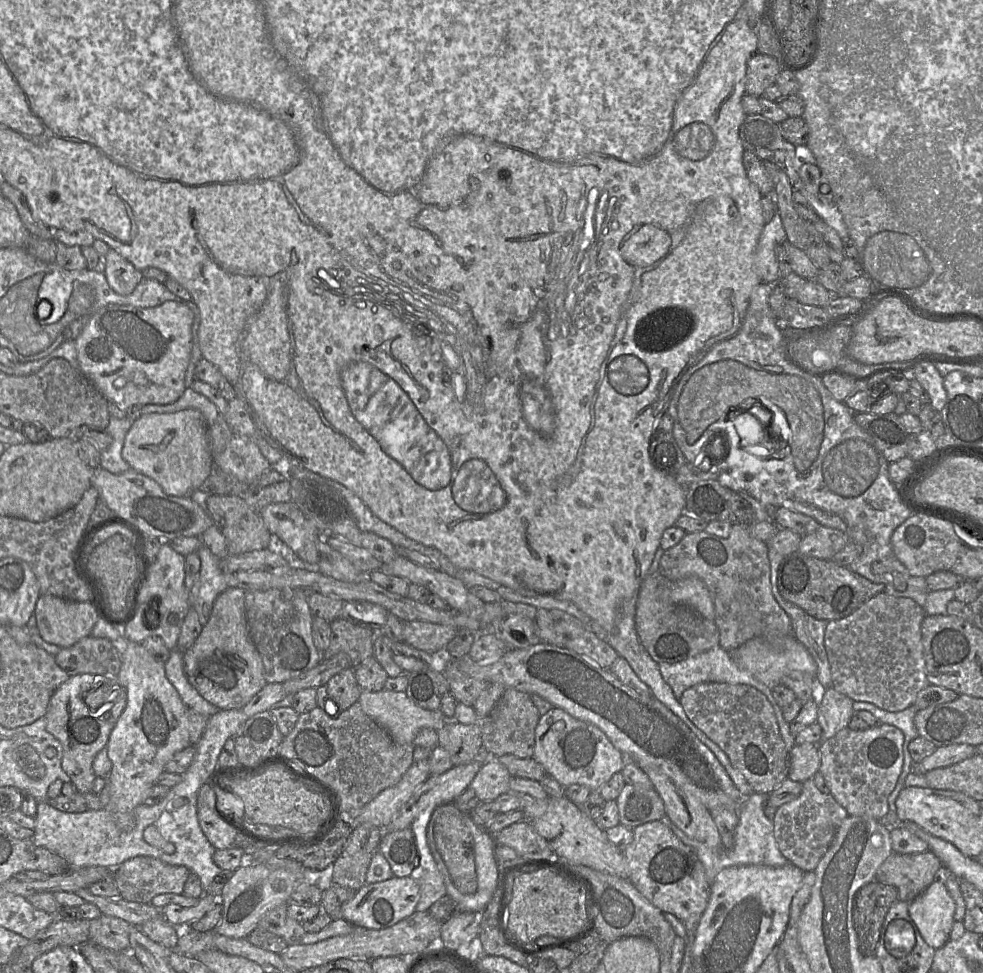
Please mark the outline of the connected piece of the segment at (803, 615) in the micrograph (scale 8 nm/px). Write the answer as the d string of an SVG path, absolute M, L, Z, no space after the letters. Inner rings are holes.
M768 547L772 594L779 606L790 618L793 636L807 648L817 664L816 685L821 689L827 689L832 687L830 664L824 642L828 621L812 617L803 609L781 596L777 586L777 575L779 565L784 557L772 547Z

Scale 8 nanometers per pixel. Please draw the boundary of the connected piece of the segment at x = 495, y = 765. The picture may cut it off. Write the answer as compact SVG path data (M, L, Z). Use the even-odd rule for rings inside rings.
M490 757L470 784L481 802L494 801L510 791L511 775L497 757Z

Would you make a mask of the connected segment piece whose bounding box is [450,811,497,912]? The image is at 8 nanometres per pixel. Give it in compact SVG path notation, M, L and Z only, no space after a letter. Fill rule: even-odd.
M460 812L463 814L463 822L467 826L472 839L478 884L477 890L473 894L462 894L459 892L465 898L465 901L462 901L462 908L460 908L460 904L451 893L450 897L455 901L457 911L483 912L496 891L496 844L474 823L469 813Z

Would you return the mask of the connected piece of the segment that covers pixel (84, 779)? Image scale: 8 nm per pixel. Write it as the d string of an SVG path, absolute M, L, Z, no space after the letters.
M77 674L69 676L52 694L47 711L45 714L46 730L58 739L63 748L61 760L62 769L70 777L72 784L76 790L81 793L92 792L93 782L96 775L93 772L92 763L95 756L102 750L109 740L110 733L117 722L118 716L106 715L107 720L103 720L98 716L100 710L92 709L84 702L84 697L90 692L95 691L92 696L95 699L96 693L105 690L107 693L107 702L115 697L115 689L122 688L117 682L116 677L104 676L99 674Z

